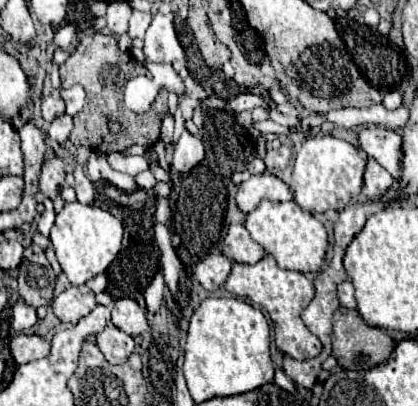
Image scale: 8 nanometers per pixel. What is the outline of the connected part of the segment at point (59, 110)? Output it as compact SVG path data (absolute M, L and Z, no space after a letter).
M52 92L50 96L42 98L42 118L46 122L52 122L56 116L64 114L64 108L66 108L64 100L62 100L62 96L58 92Z

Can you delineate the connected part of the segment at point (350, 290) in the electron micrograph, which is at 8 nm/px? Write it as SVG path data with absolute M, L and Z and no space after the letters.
M344 280L340 286L338 286L338 300L342 306L346 308L356 308L356 298L354 298L354 286L350 280Z

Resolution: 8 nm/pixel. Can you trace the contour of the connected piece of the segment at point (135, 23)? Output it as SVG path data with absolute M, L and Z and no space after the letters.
M132 10L132 16L130 16L130 28L128 28L128 36L130 36L130 38L144 38L144 32L146 32L146 28L148 28L150 20L152 20L152 14Z

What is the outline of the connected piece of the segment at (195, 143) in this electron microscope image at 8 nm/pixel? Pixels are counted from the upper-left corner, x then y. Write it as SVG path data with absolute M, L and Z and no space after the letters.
M184 130L176 148L174 148L172 170L174 172L188 172L202 160L204 160L204 144L196 136L192 136Z

